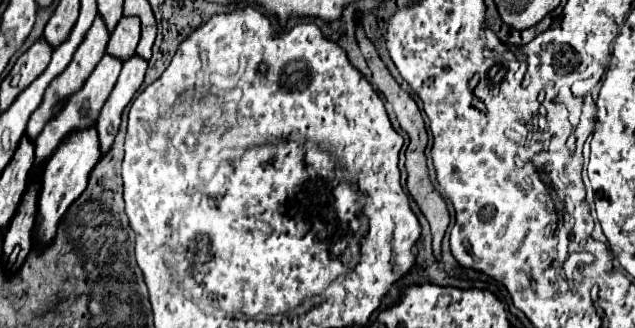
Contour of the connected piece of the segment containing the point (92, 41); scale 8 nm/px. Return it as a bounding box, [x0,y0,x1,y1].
[26,17,110,139]

